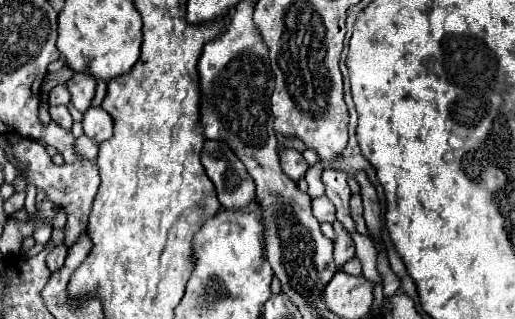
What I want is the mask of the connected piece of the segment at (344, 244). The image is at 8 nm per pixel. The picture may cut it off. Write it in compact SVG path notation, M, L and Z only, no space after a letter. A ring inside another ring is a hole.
M335 221L333 223L333 227L335 227L335 249L333 249L333 261L335 261L335 265L341 269L349 259L353 259L355 257L355 245L353 245L353 241L351 241L351 237L349 237L349 233L343 229L343 225L339 223L339 221Z

